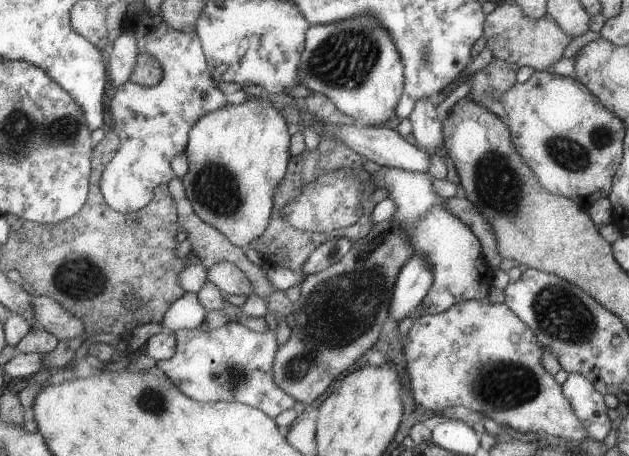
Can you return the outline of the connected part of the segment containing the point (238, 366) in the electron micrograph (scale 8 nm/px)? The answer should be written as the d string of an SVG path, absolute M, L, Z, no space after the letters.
M227 322L214 330L180 329L174 331L175 350L171 358L156 361L155 367L164 373L186 397L202 404L210 402L240 402L276 419L294 406L292 397L282 392L273 381L273 360L276 358L276 336L266 326L264 330L245 328L238 322Z

